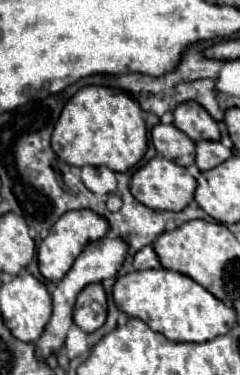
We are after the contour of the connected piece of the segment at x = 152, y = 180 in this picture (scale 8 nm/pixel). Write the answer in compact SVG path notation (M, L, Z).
M154 156L146 166L138 168L130 182L130 192L138 202L154 210L170 210L170 212L184 210L194 198L194 190L196 190L196 178L190 176L186 168L174 164L164 156Z

